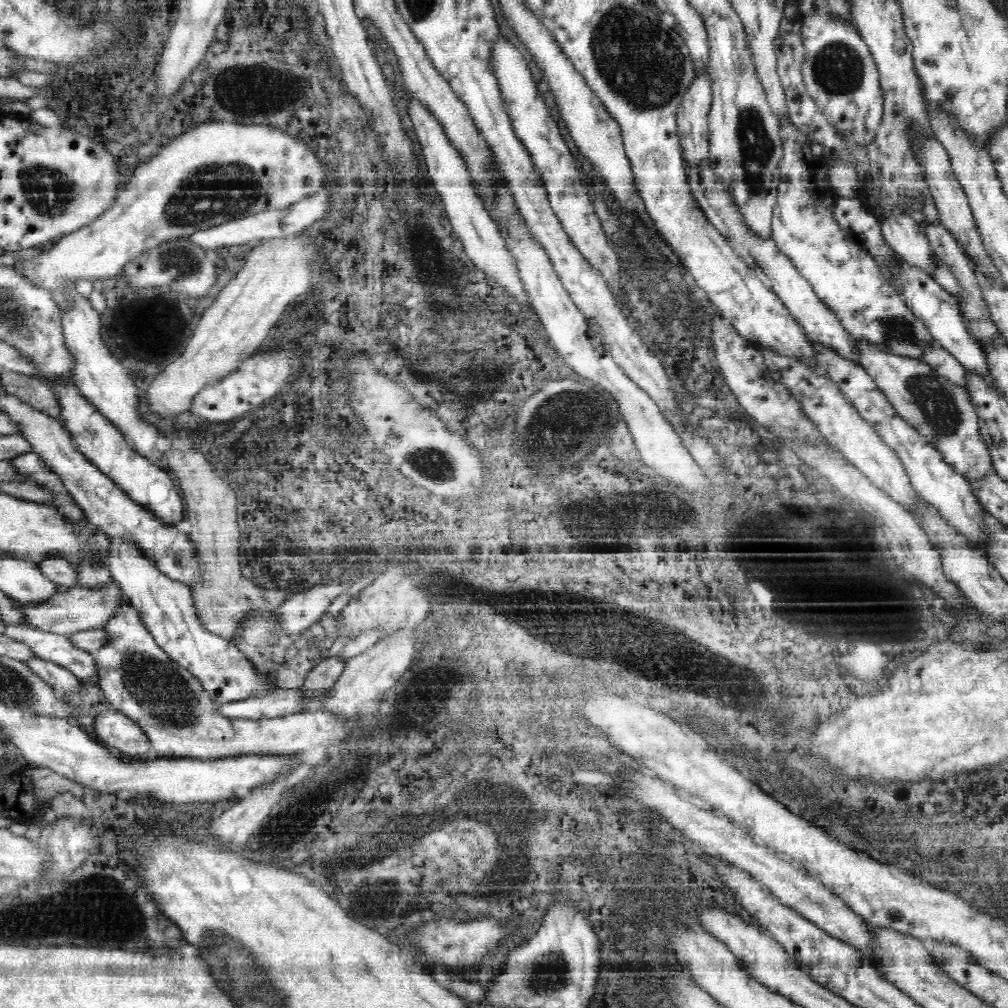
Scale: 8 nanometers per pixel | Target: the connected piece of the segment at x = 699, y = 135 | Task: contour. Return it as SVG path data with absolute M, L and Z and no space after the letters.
M696 72L695 81L692 82L691 88L688 90L682 104L680 104L677 114L678 135L684 158L684 167L686 167L686 176L690 184L695 184L697 172L708 163L709 158L709 124L708 116L711 110L711 79L708 72Z

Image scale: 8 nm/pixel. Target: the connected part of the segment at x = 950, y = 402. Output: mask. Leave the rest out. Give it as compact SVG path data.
M856 340L862 367L876 381L879 389L888 397L896 412L926 437L950 468L968 481L979 481L994 471L990 450L980 434L979 418L968 391L954 385L932 369L926 361L913 361L912 357L896 356L888 349Z

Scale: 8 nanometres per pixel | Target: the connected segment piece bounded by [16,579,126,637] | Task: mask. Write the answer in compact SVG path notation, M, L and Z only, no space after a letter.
M112 579L112 584L104 586L102 590L81 589L80 586L76 586L67 592L57 593L44 604L21 604L16 601L16 606L22 612L22 618L27 622L26 626L64 637L79 631L104 628L117 614L117 607L124 598L126 597L119 583Z

